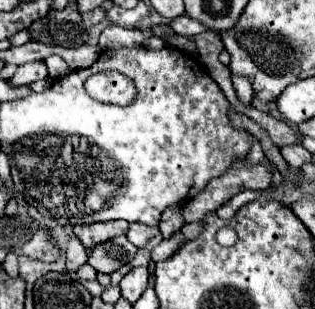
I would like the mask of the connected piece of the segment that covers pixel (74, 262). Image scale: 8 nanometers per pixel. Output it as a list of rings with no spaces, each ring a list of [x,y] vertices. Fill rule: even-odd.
[[[71,236],[67,240],[67,248],[65,248],[65,260],[67,260],[67,270],[77,270],[79,266],[83,266],[87,262],[87,250],[85,246],[75,238]]]

